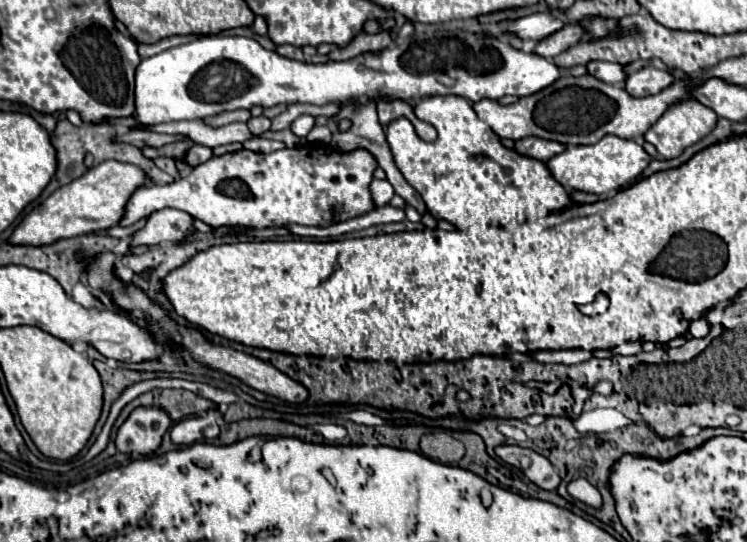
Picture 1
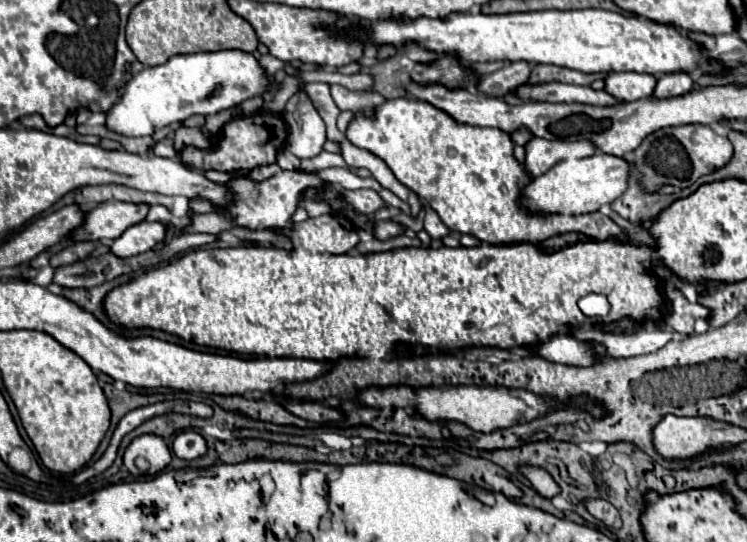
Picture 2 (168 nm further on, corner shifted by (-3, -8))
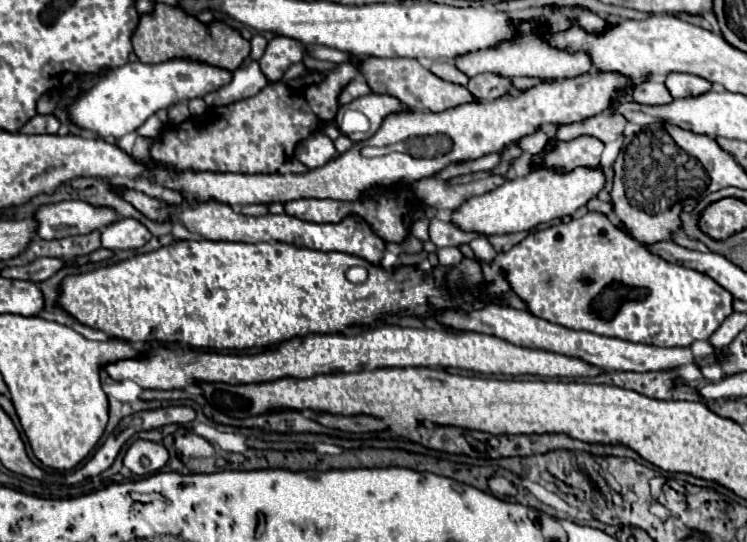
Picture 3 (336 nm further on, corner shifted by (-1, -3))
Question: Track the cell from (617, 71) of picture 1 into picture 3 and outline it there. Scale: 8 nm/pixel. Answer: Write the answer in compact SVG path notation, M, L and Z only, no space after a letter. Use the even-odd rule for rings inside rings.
M646 80L636 84L632 90L632 98L638 104L646 104L646 106L660 106L660 104L670 104L674 98L668 92L664 82L654 82L654 80Z

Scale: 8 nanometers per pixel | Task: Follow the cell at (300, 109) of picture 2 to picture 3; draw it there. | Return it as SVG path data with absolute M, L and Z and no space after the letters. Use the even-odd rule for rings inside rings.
M314 134L306 140L302 140L296 146L296 158L306 164L310 170L324 166L328 160L332 160L336 156L336 148L334 142L330 138L326 138L324 134Z

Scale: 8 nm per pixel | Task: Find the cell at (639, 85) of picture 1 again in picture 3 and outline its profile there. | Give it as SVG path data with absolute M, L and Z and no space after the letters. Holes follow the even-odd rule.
M668 74L666 88L674 98L688 98L706 94L708 90L712 90L712 82L694 74Z

